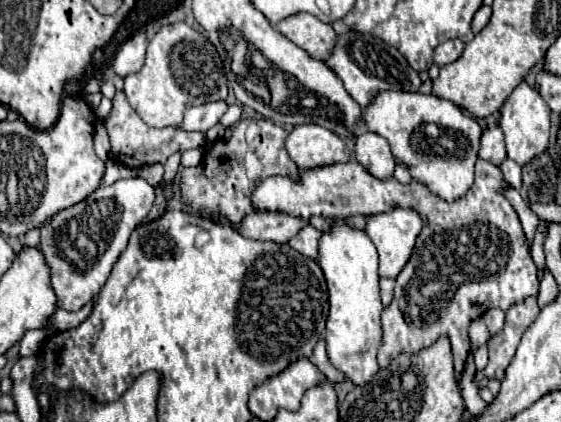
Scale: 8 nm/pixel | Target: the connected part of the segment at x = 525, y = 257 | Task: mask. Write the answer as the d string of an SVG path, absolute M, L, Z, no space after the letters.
M349 160L345 164L329 164L329 166L317 166L299 170L299 178L293 180L291 176L269 176L265 180L259 180L253 188L253 208L257 212L281 212L295 218L309 218L309 216L325 216L325 218L349 218L357 214L373 216L381 212L391 212L393 208L417 208L421 212L421 218L425 220L425 228L421 236L417 238L413 256L409 258L409 264L401 270L395 284L395 298L393 302L383 310L381 316L381 344L379 344L379 366L389 366L389 360L399 356L401 352L419 352L421 348L427 348L433 344L439 336L447 334L451 338L453 356L455 356L455 372L457 378L461 378L463 362L469 354L469 336L467 326L473 318L483 316L489 308L501 308L509 310L513 304L521 302L525 296L537 294L539 280L537 280L537 268L531 260L529 246L525 240L525 234L521 230L521 222L511 208L511 202L505 196L507 182L499 170L477 170L475 172L475 184L471 190L453 200L445 202L437 194L433 194L425 184L411 180L409 184L401 184L395 178L379 180L371 176L361 162Z

